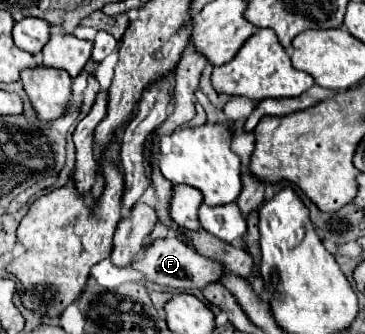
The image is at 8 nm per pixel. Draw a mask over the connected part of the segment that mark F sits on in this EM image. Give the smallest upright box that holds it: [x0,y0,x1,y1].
[129,237,223,289]

